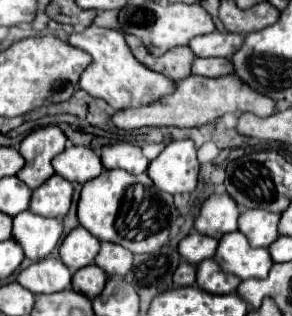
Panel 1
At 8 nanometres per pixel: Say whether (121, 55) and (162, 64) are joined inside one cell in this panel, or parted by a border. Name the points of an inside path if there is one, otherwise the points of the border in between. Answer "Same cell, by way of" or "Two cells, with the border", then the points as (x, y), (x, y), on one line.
Two cells, with the border (125, 34), (128, 47), (142, 65), (149, 67), (152, 71), (163, 73), (166, 77), (172, 78), (177, 82)

